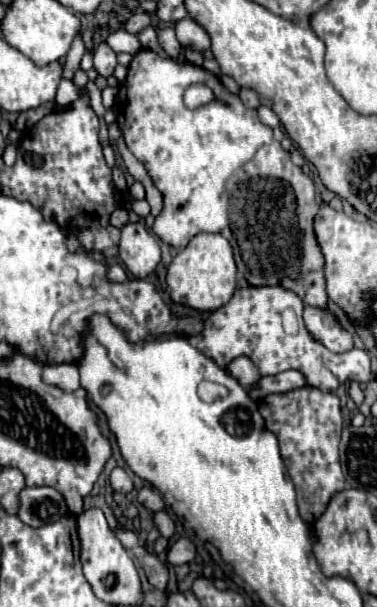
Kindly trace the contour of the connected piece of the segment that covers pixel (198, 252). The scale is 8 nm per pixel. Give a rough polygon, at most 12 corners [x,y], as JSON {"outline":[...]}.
{"outline":[[200,233],[172,259],[172,301],[220,309],[236,263],[220,233]]}

